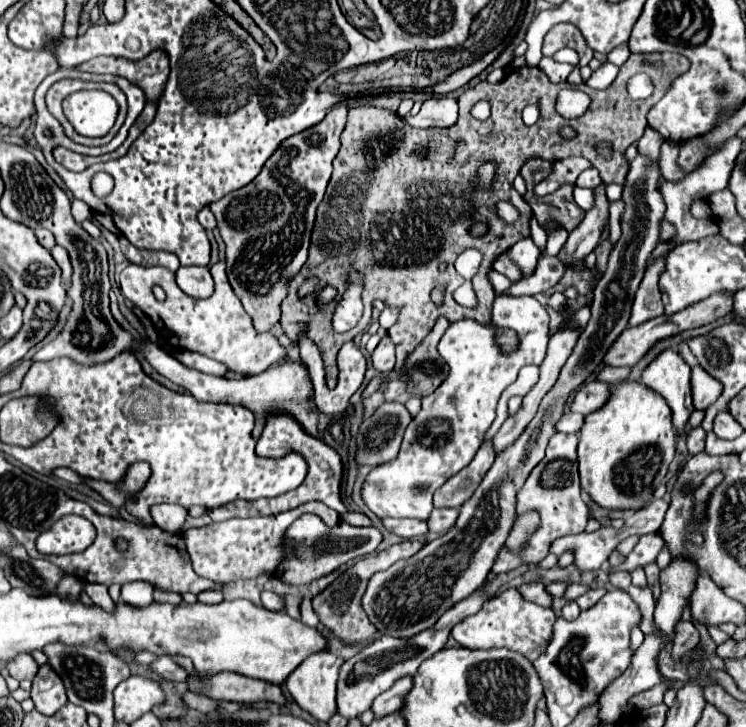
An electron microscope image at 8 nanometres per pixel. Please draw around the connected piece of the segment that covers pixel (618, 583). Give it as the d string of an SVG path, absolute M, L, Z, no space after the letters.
M614 571L614 573L610 573L610 583L618 589L628 589L630 587L630 573L628 571Z

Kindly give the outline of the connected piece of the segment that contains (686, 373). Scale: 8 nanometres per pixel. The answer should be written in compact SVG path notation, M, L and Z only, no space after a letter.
M668 349L658 355L642 373L642 385L662 395L672 409L672 421L678 435L688 429L688 419L694 411L690 393L690 367L678 355L678 351Z

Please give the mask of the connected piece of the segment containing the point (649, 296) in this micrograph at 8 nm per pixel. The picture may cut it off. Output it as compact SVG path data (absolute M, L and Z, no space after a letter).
M666 253L658 257L648 269L646 275L636 291L634 297L634 307L632 307L632 317L630 317L630 327L638 327L646 323L648 319L654 319L654 315L662 315L664 307L660 301L660 289L658 289L658 279L666 271Z

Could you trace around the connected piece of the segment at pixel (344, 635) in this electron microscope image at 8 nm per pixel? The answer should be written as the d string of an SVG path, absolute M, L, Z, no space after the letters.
M408 539L408 541L402 541L402 543L398 543L398 545L392 545L392 547L384 549L384 551L380 551L380 553L376 553L376 555L370 555L370 557L366 557L366 559L354 563L350 569L346 569L332 585L328 585L318 597L312 599L314 611L316 611L318 617L320 617L320 623L326 625L330 631L334 631L340 639L344 639L344 641L348 641L348 643L358 643L358 641L364 641L364 639L372 639L378 631L376 631L376 627L370 623L366 611L362 609L362 595L364 595L364 591L366 591L366 585L368 585L370 577L372 577L376 571L388 569L390 565L394 565L394 563L400 561L400 559L412 557L416 551L422 549L422 545L426 545L426 543L422 543L422 541L418 541L418 539Z

